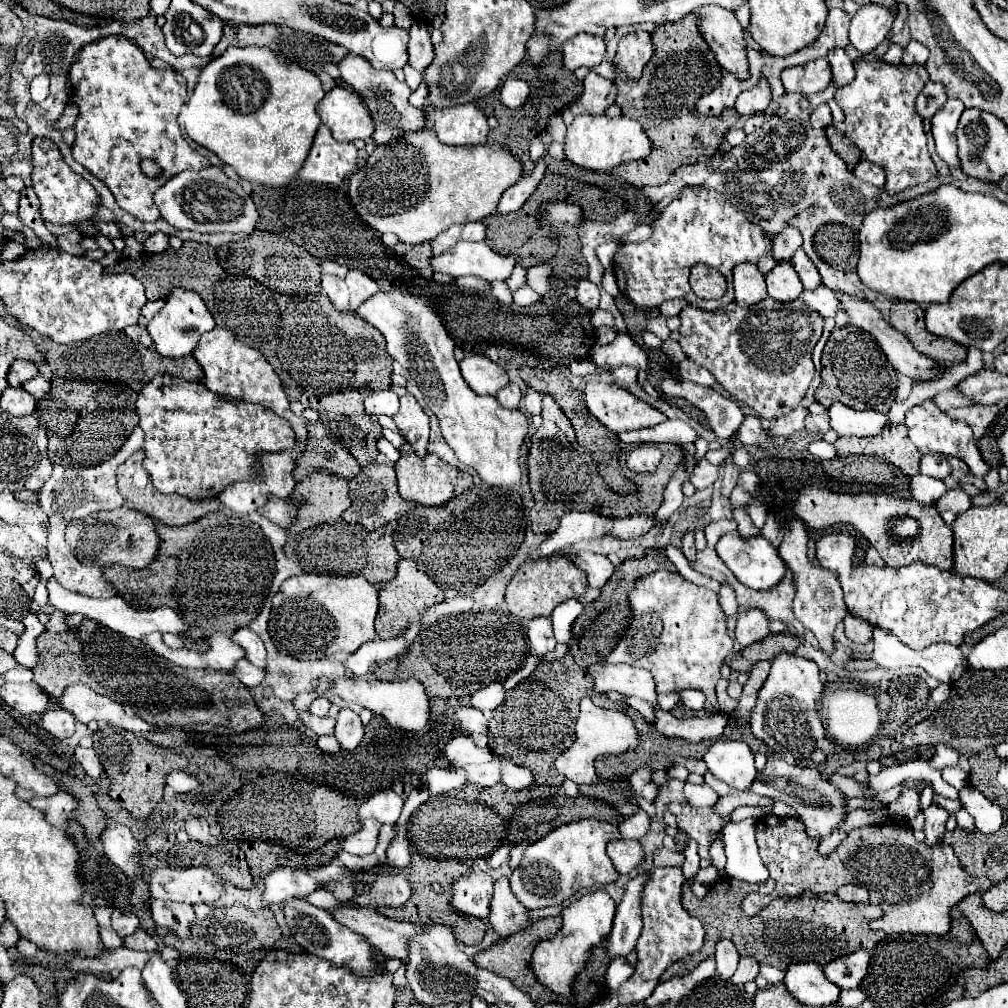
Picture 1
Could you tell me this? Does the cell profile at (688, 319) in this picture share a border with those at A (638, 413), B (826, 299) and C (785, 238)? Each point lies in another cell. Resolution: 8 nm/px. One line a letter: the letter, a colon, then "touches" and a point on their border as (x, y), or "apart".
A: apart
B: touches (811, 309)
C: apart

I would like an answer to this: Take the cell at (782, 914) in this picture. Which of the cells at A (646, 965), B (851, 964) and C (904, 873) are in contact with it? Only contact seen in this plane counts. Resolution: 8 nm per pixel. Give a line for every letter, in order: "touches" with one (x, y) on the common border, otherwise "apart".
A: touches (704, 931)
B: touches (847, 953)
C: touches (876, 918)

